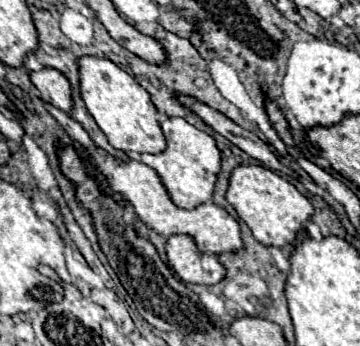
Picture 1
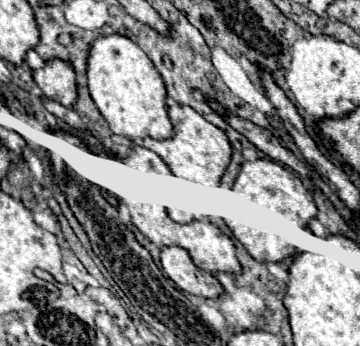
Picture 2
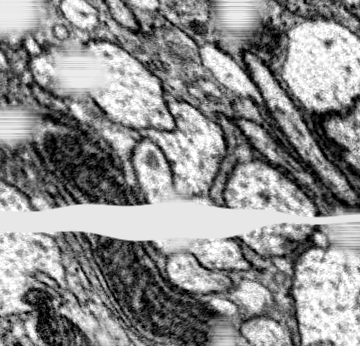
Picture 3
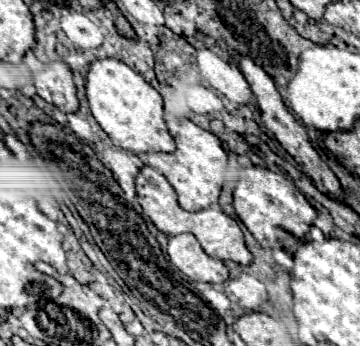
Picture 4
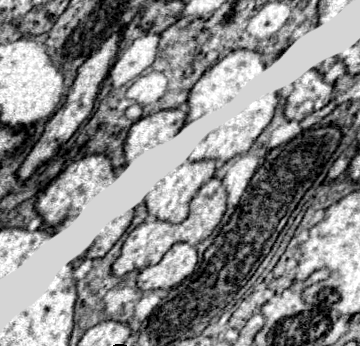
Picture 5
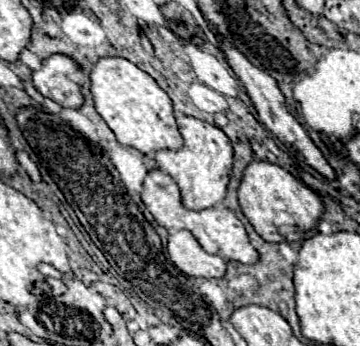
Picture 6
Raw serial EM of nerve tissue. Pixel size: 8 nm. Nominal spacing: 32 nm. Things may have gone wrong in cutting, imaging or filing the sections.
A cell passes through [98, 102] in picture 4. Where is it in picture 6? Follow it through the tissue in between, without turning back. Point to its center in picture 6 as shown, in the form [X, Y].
[140, 111]

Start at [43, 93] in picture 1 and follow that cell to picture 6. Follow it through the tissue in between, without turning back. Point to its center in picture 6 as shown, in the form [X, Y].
[55, 80]

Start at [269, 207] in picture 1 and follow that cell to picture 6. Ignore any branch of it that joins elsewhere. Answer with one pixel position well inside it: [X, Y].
[267, 189]

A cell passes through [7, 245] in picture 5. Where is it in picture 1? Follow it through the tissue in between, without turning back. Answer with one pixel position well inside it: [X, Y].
[345, 316]

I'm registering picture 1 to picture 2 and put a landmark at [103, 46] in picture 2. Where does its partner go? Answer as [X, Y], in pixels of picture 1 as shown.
[95, 66]

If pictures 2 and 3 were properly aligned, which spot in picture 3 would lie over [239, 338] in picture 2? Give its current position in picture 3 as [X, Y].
[250, 325]

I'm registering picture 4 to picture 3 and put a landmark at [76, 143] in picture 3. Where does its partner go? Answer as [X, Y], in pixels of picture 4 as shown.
[80, 158]

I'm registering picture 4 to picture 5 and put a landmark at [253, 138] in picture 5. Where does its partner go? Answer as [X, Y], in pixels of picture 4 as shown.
[109, 133]

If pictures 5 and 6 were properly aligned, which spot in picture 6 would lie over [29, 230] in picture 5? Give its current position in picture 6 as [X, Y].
[327, 234]

